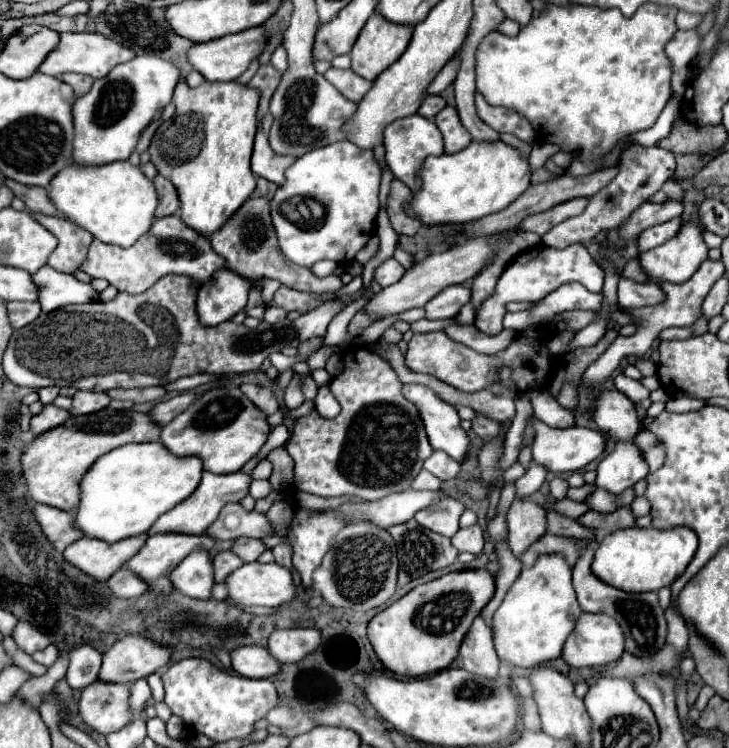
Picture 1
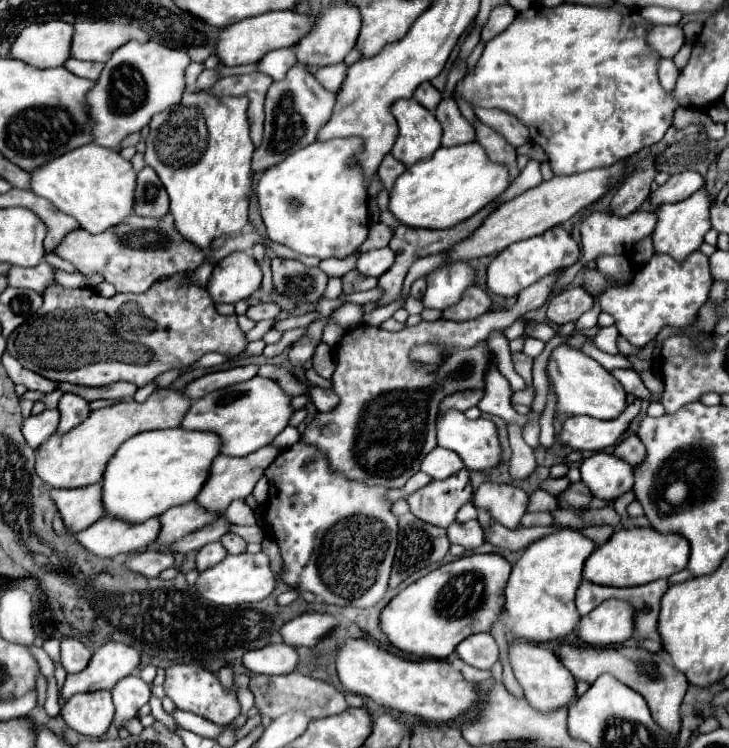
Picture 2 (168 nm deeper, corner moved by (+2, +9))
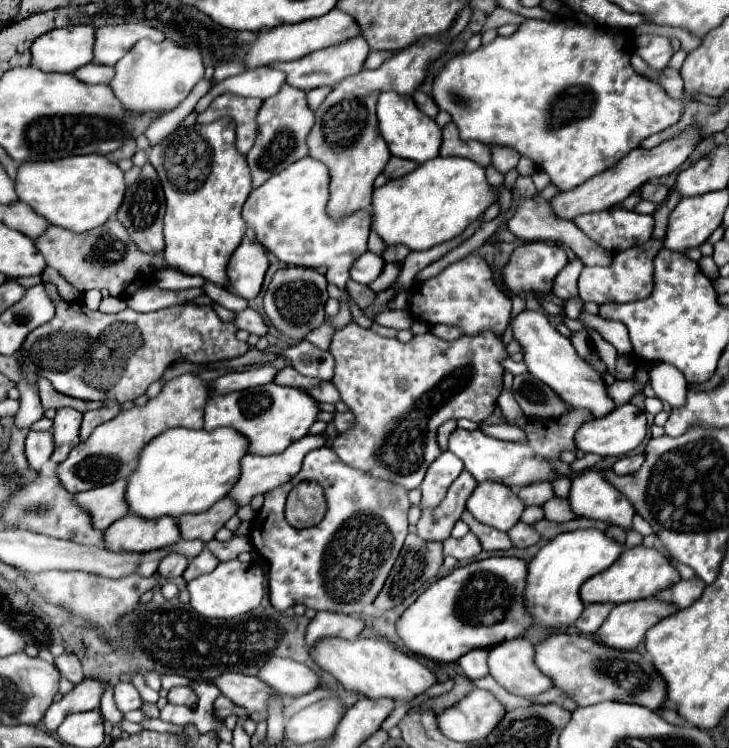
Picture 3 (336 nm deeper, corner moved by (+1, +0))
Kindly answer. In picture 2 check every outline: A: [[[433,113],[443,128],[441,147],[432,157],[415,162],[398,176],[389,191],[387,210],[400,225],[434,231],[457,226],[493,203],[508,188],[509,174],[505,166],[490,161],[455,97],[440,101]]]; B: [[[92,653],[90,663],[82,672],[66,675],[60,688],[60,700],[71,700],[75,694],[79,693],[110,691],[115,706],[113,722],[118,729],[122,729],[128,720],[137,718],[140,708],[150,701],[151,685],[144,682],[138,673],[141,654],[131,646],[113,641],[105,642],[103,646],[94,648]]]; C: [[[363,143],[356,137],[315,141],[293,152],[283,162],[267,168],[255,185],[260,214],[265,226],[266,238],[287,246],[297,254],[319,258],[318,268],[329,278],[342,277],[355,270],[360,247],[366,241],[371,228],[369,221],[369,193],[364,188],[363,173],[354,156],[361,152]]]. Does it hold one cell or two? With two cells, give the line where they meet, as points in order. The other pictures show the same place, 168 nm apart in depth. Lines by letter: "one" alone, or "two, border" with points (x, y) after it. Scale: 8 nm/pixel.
A: two, border (475, 141), (458, 144), (441, 146)
B: two, border (137, 672), (135, 671), (122, 677), (108, 690)
C: two, border (358, 252), (351, 253), (340, 259), (325, 257), (321, 260)

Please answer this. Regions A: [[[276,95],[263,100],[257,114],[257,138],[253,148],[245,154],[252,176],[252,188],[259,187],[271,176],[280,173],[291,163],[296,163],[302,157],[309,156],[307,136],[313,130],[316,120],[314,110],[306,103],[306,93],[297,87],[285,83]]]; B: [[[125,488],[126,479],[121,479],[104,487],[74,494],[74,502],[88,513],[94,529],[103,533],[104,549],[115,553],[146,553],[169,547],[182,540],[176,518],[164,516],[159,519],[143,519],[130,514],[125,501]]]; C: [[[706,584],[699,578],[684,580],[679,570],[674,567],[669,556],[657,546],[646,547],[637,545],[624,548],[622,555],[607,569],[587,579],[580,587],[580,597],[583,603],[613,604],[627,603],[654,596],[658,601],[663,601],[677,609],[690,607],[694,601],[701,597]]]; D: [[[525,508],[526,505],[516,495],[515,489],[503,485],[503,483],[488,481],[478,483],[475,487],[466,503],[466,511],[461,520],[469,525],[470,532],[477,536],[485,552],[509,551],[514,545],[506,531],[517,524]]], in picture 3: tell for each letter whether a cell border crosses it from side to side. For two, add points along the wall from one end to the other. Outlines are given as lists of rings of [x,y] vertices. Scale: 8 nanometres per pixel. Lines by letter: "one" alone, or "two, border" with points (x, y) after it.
A: one
B: two, border (129, 514), (125, 513), (101, 531)
C: two, border (682, 578), (675, 584), (660, 590), (655, 596)
D: two, border (466, 510), (484, 524), (505, 532)

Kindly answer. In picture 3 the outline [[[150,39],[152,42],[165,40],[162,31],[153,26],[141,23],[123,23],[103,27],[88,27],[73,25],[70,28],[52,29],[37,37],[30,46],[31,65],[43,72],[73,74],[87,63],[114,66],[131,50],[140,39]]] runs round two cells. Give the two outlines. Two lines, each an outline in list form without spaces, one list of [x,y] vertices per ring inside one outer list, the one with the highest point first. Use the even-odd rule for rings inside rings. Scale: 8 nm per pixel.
[[[141,23],[97,27],[93,45],[93,62],[114,66],[137,41],[144,38],[152,42],[161,42],[165,40],[165,35],[153,26]]]
[[[73,25],[44,33],[30,46],[31,65],[43,72],[73,74],[93,62],[95,30]]]

